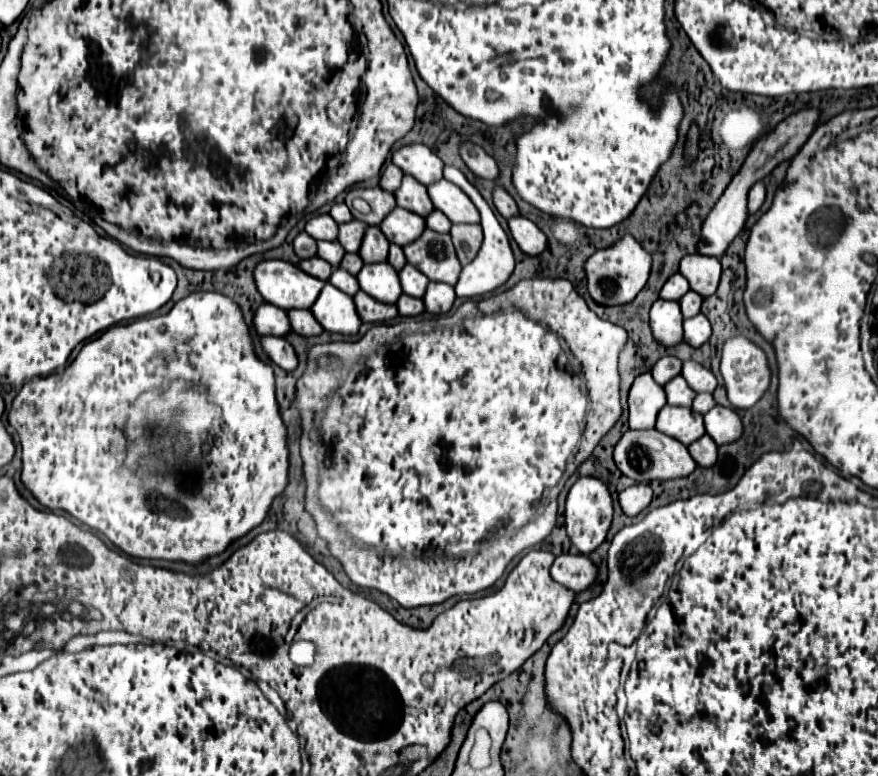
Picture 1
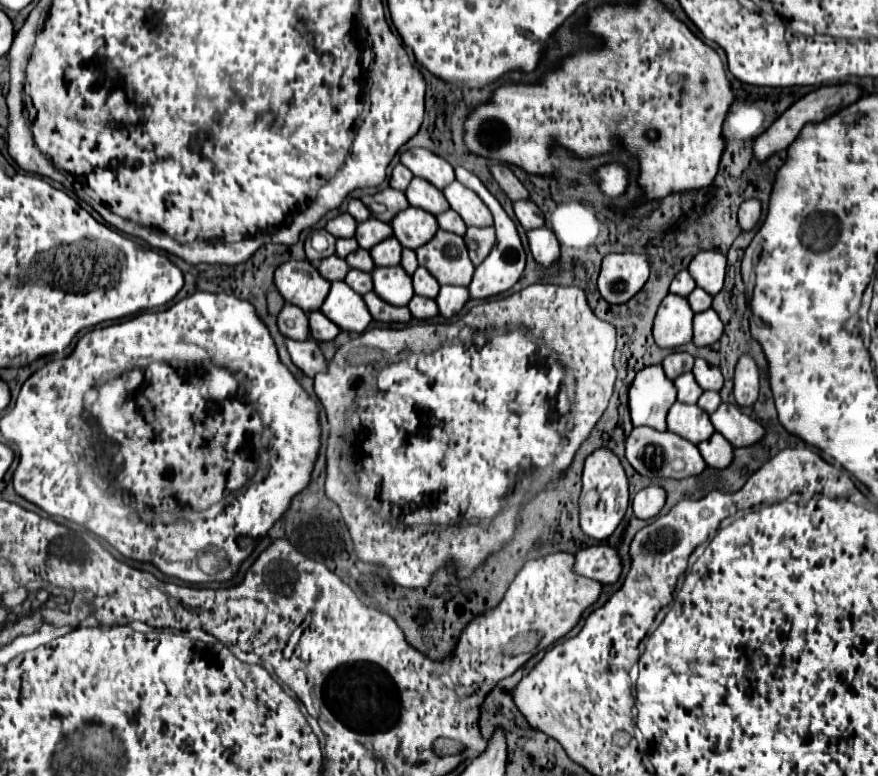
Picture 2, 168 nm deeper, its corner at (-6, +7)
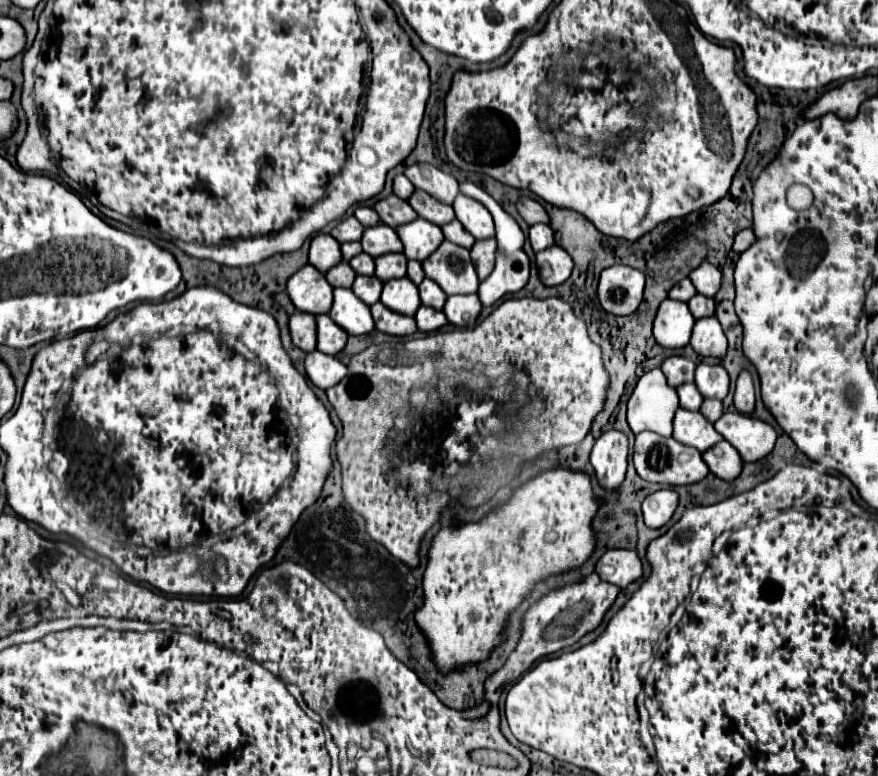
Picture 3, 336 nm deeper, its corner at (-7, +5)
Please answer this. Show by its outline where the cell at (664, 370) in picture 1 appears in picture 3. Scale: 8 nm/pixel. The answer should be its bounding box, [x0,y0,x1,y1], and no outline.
[661,355,695,387]

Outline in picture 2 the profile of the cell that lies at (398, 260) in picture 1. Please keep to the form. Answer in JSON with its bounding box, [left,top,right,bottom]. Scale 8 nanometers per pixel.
[400,249,418,275]

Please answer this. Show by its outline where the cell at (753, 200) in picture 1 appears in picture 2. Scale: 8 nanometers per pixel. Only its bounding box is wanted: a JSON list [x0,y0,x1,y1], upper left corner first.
[738,199,760,231]

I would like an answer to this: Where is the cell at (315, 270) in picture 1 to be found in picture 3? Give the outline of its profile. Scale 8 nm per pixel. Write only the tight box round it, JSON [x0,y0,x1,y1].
[325,261,355,287]

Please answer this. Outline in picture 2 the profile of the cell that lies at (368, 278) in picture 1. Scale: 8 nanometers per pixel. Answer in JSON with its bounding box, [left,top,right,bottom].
[372,267,414,305]

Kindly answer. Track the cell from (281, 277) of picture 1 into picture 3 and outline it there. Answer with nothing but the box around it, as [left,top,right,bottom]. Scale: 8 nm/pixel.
[287,265,333,315]

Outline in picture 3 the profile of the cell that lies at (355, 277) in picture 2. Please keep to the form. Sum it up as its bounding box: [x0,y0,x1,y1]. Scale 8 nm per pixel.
[351,275,383,305]

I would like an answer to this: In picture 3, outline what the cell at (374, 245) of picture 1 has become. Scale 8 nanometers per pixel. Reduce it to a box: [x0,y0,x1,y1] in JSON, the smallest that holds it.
[375,253,407,281]

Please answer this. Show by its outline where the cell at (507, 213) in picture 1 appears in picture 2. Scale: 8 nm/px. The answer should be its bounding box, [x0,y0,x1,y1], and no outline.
[514,201,544,231]

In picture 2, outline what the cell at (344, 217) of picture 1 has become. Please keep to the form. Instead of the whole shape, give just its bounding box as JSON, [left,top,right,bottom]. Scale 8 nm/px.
[348,199,370,223]

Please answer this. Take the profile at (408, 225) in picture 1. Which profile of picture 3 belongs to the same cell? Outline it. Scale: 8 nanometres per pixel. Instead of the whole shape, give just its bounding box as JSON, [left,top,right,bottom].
[397,219,443,261]

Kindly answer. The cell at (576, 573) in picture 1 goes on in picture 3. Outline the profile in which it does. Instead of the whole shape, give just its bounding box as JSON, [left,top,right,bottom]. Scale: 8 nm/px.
[595,549,643,587]

